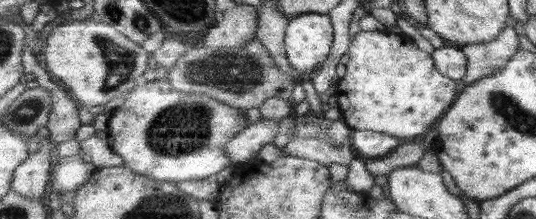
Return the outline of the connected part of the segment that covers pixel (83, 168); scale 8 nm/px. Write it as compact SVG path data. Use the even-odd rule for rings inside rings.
M83 155L61 157L52 173L51 189L76 192L93 178L97 170L95 163L83 160Z

